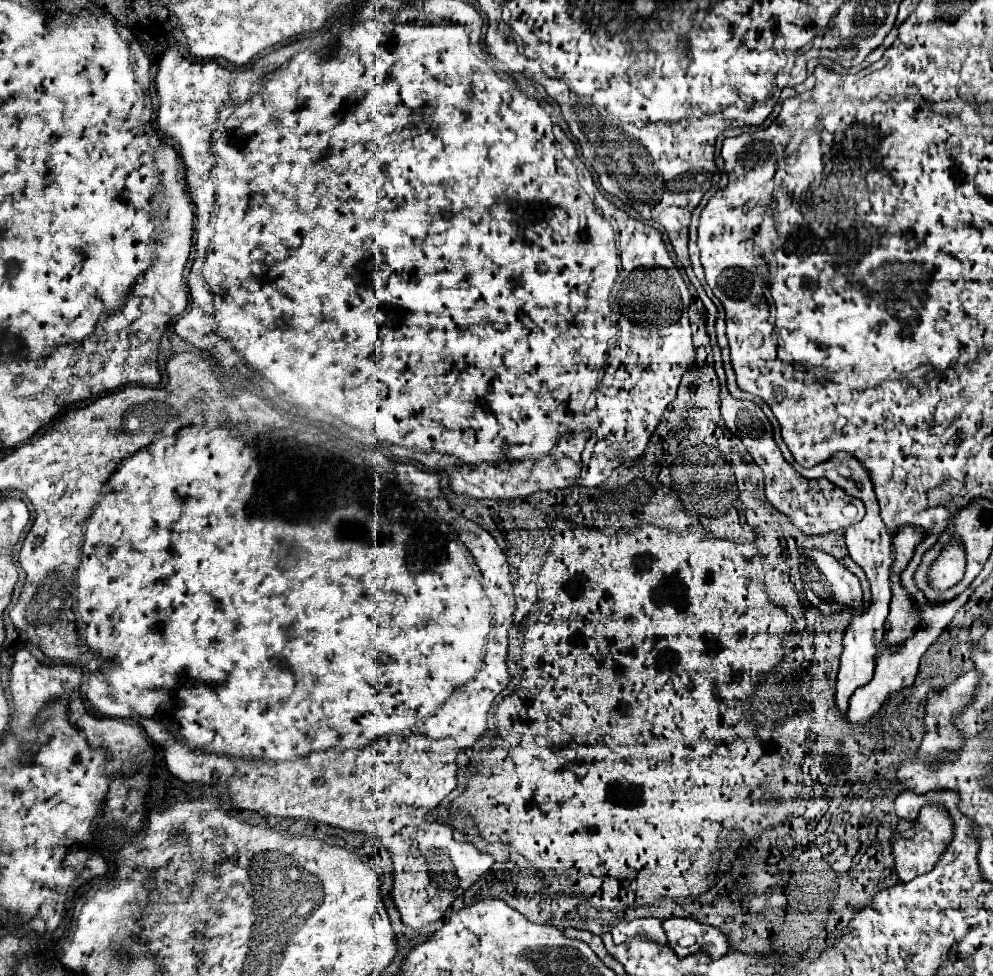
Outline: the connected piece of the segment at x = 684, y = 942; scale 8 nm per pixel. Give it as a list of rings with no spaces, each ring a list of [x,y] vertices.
[[[671,918],[663,922],[667,944],[679,958],[705,952],[711,960],[717,960],[729,952],[727,938],[719,928],[699,924],[691,918]]]

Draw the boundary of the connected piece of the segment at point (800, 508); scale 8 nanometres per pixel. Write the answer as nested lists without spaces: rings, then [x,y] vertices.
[[[729,404],[729,412],[723,416],[729,430],[737,430],[741,442],[745,444],[747,452],[753,456],[753,460],[759,464],[759,468],[765,474],[765,496],[775,508],[791,518],[791,522],[805,534],[825,534],[839,528],[849,528],[851,524],[859,522],[865,516],[865,506],[859,498],[853,498],[845,494],[841,488],[831,484],[825,478],[819,480],[807,480],[797,470],[785,462],[781,456],[781,450],[777,448],[773,440],[773,428],[767,416],[763,414],[761,406],[757,404],[757,416],[749,416],[749,408],[741,412],[741,404]]]

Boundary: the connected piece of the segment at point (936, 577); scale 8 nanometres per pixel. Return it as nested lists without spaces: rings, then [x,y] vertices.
[[[953,542],[945,546],[941,556],[933,562],[929,570],[929,578],[935,588],[945,590],[955,582],[959,582],[963,572],[965,572],[965,554],[963,554],[963,548]]]

